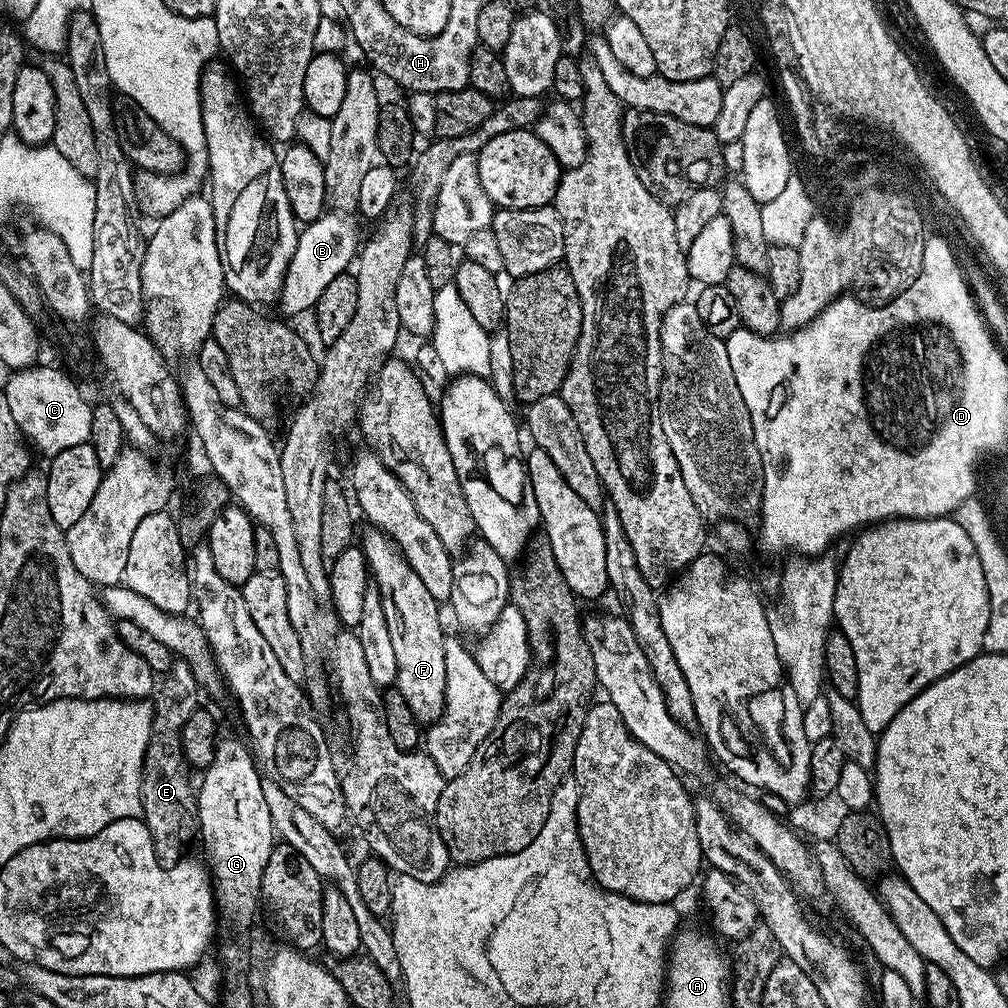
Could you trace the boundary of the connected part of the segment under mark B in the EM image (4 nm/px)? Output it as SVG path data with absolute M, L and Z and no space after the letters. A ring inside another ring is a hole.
M335 210L325 211L312 223L305 223L296 238L296 249L292 255L290 266L284 275L284 284L280 288L278 308L290 315L299 312L311 313L316 307L318 298L322 298L322 290L334 282L334 278L345 275L358 255L362 244L362 235L356 229L353 217Z

